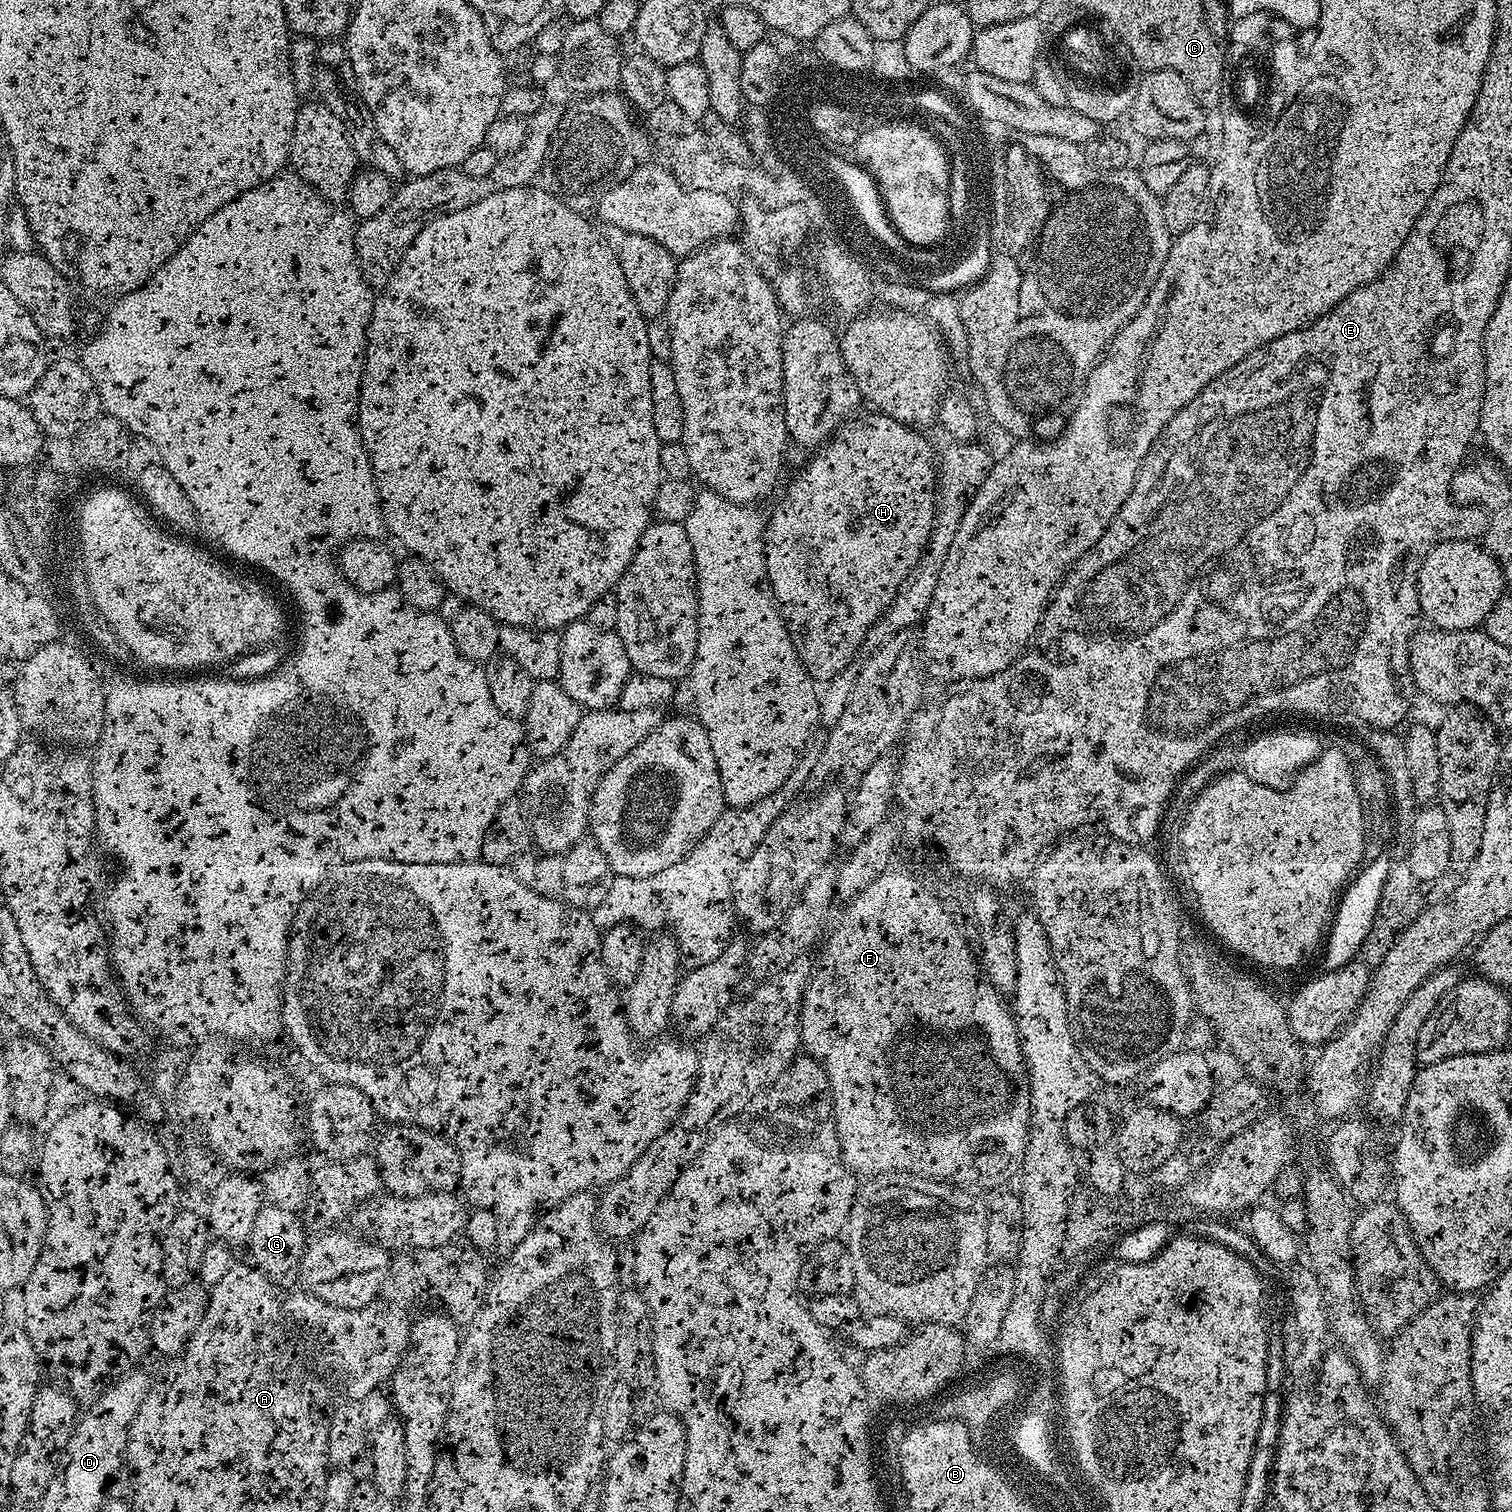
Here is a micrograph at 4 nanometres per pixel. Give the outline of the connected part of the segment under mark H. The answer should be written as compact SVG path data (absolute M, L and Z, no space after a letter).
M886 414L861 415L847 421L825 443L815 449L808 460L808 465L793 478L784 492L784 501L780 504L780 512L767 517L764 525L764 553L766 554L766 574L770 578L772 593L780 606L788 632L792 636L792 645L798 650L798 658L802 666L812 675L813 680L823 682L840 676L848 667L853 667L852 659L864 647L864 639L870 630L880 621L880 615L894 602L894 594L906 582L906 578L916 569L916 564L922 558L924 547L932 539L932 528L936 525L936 498L938 495L938 464L932 460L932 448L924 437L923 431L917 430L911 424L903 424Z

